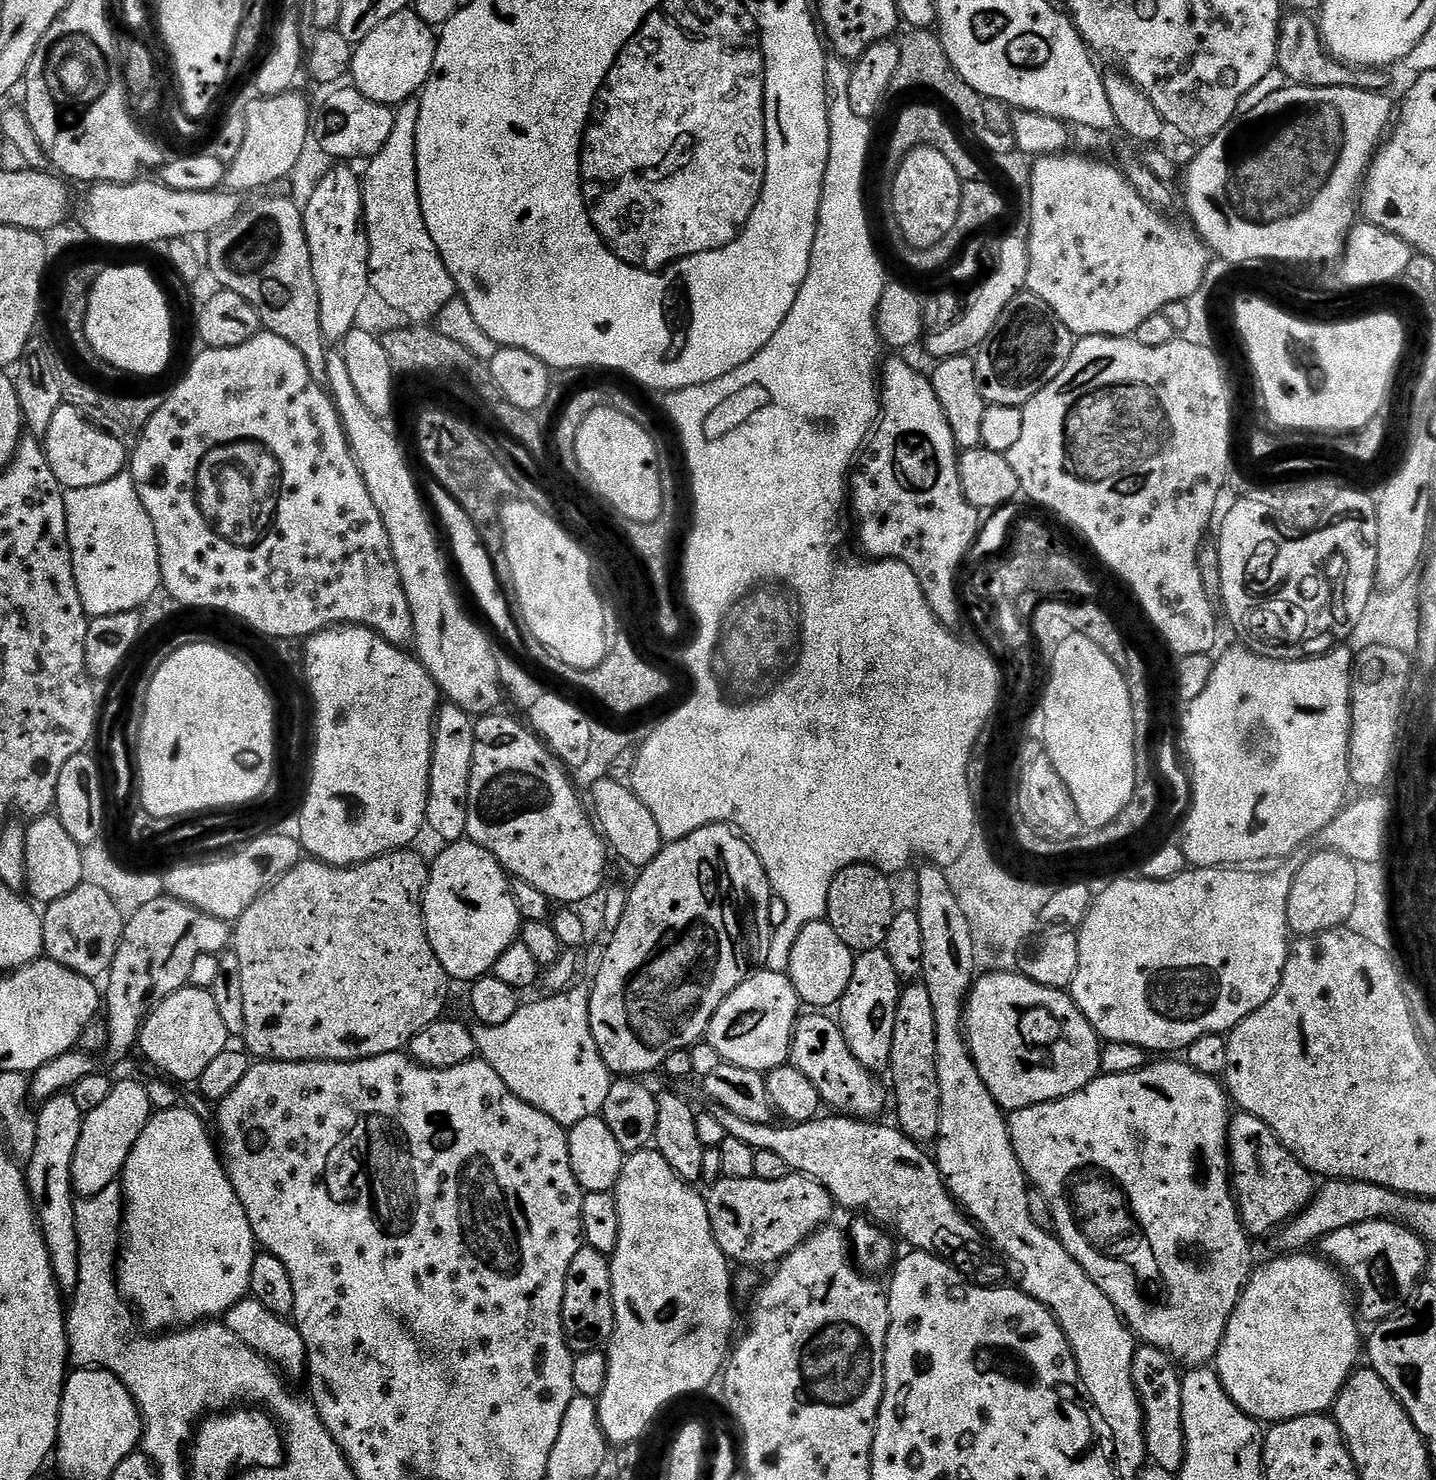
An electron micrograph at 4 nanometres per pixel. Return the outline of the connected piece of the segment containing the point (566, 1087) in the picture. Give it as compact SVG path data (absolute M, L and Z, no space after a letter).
M579 984L569 986L562 992L547 994L529 1004L528 1001L521 1003L520 1009L510 1017L510 1022L502 1022L502 1026L472 1028L479 1059L487 1062L494 1074L498 1074L498 1078L510 1086L514 1095L522 1098L522 1102L542 1110L542 1114L565 1126L582 1122L582 1118L601 1115L614 1079L614 1073L606 1066L590 1030L589 985Z

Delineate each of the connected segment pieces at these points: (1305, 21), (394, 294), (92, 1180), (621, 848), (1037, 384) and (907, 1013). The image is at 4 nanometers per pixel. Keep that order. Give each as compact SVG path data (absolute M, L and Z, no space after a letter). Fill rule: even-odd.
M1288 14L1280 21L1280 37L1278 38L1278 54L1276 55L1276 68L1285 76L1285 81L1302 88L1357 88L1379 92L1389 87L1389 73L1378 68L1362 68L1354 64L1345 64L1337 60L1320 39L1319 27L1314 23L1313 17L1308 14Z
M413 98L395 109L394 130L390 139L378 154L367 161L368 169L362 172L364 185L364 227L368 230L370 246L371 291L388 308L401 312L405 321L416 326L428 326L432 319L457 295L456 284L450 278L450 270L440 257L430 230L426 230L426 218L422 218L422 206L418 194L418 162L416 139L418 138L419 99Z
M119 1079L113 1083L106 1102L102 1102L98 1110L84 1113L82 1134L78 1134L78 1150L74 1150L72 1167L72 1190L77 1197L98 1194L121 1179L130 1150L134 1150L134 1142L138 1142L153 1115L147 1083Z
M603 778L592 784L590 793L590 808L594 813L595 823L609 849L615 855L617 852L633 870L642 869L650 862L654 862L654 858L658 858L666 842L658 830L658 822L654 822L654 814L650 814L646 806L642 806L642 802L633 794L631 787Z
M1022 291L1014 302L1002 310L998 326L990 338L975 353L978 390L982 390L985 405L1023 406L1038 390L1045 388L1058 374L1062 366L1070 362L1074 337L1072 332L1056 317L1054 310L1038 298L1038 294Z
M908 982L900 989L900 997L898 998L898 1010L894 1014L894 1042L890 1042L890 1058L888 1059L890 1065L890 1073L892 1072L892 1088L890 1084L890 1092L896 1095L896 1120L901 1132L904 1132L909 1139L916 1141L919 1145L924 1146L935 1141L940 1134L940 1083L938 1082L938 1066L936 1059L938 1058L938 1034L934 1026L934 1005L930 1002L930 990L923 982Z

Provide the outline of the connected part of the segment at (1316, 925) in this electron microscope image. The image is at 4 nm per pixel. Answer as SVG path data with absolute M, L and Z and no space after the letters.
M1320 850L1317 853L1317 856L1301 863L1296 877L1292 879L1288 899L1288 927L1300 938L1347 925L1357 897L1356 861L1342 852Z

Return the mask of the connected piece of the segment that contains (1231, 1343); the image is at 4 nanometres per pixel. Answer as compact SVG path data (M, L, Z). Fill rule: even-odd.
M1280 1254L1269 1264L1264 1264L1255 1269L1249 1275L1247 1284L1244 1285L1244 1293L1238 1298L1234 1310L1230 1314L1230 1322L1226 1326L1226 1334L1220 1343L1220 1349L1214 1361L1214 1370L1219 1374L1222 1386L1226 1394L1236 1405L1244 1411L1247 1416L1251 1416L1257 1422L1279 1422L1282 1420L1293 1420L1303 1416L1318 1416L1327 1413L1335 1405L1338 1394L1342 1386L1348 1381L1358 1361L1362 1356L1362 1336L1360 1340L1360 1328L1357 1313L1354 1311L1354 1304L1348 1301L1349 1289L1346 1287L1346 1280L1343 1275L1327 1260L1319 1255L1313 1254Z

